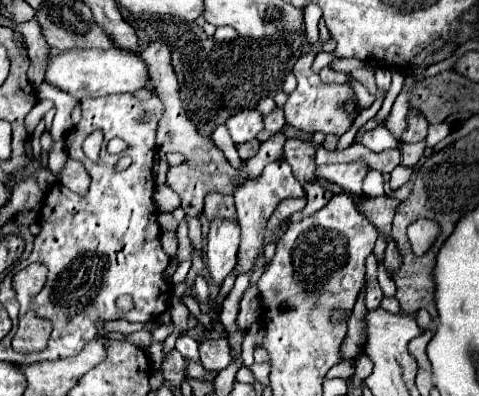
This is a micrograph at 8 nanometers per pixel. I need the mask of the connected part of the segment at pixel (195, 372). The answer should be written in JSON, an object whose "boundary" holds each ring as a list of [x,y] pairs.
{"boundary":[[[188,360],[188,376],[198,378],[198,380],[212,380],[216,374],[206,374],[206,372],[202,370],[202,364],[200,364],[200,362]]]}

